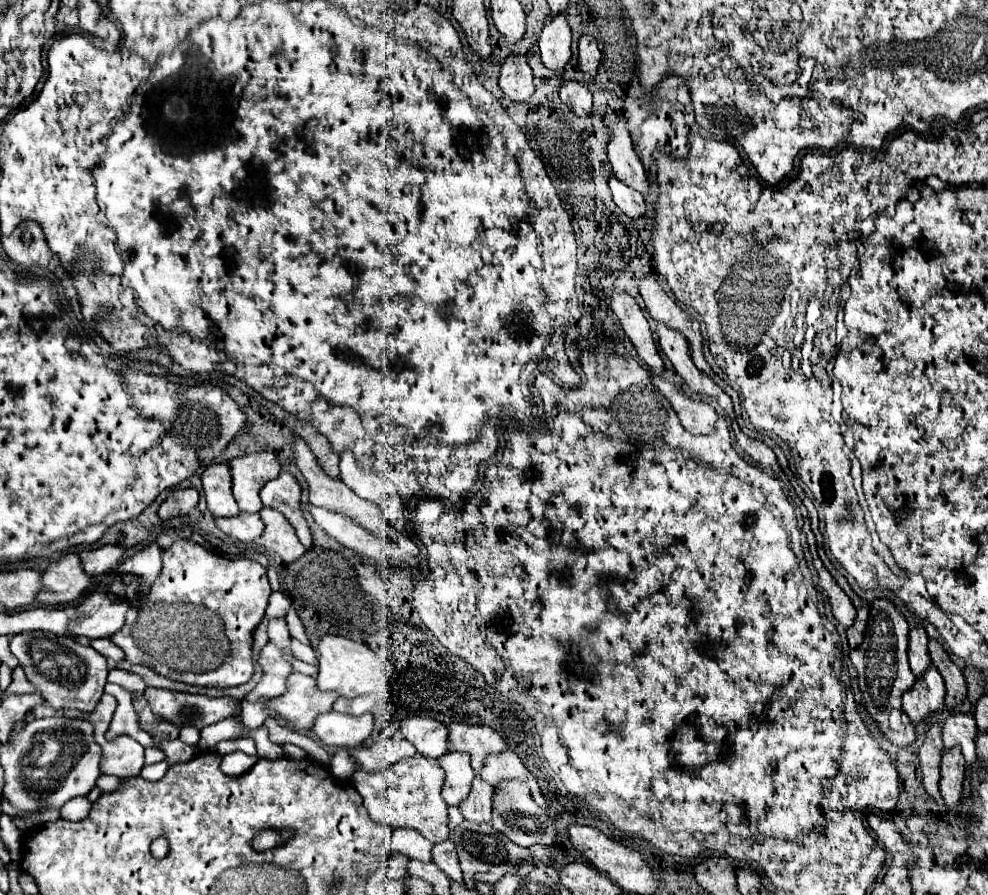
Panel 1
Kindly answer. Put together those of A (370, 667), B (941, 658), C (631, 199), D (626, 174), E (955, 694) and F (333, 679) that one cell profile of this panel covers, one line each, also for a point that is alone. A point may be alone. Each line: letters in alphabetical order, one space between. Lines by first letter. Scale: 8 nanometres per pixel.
A F
B E
C
D

